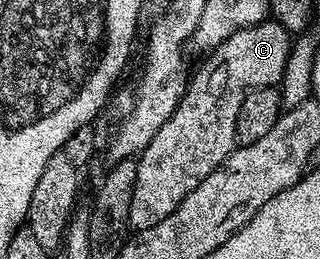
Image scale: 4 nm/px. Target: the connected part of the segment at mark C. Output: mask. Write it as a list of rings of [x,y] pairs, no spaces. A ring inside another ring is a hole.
[[[265,19],[256,25],[234,31],[230,39],[226,39],[205,56],[208,58],[205,59],[204,66],[193,77],[191,74],[174,115],[170,115],[170,119],[166,119],[166,123],[158,127],[158,135],[150,139],[136,161],[138,175],[134,183],[134,199],[130,199],[130,226],[133,230],[149,229],[154,227],[154,223],[162,223],[162,219],[173,213],[178,203],[182,203],[182,199],[186,199],[186,195],[190,195],[190,191],[194,191],[194,187],[202,183],[202,179],[210,176],[232,154],[238,145],[238,111],[242,111],[246,95],[252,89],[271,89],[280,85],[287,60],[290,59],[293,40],[293,34],[281,27],[279,20]]]

